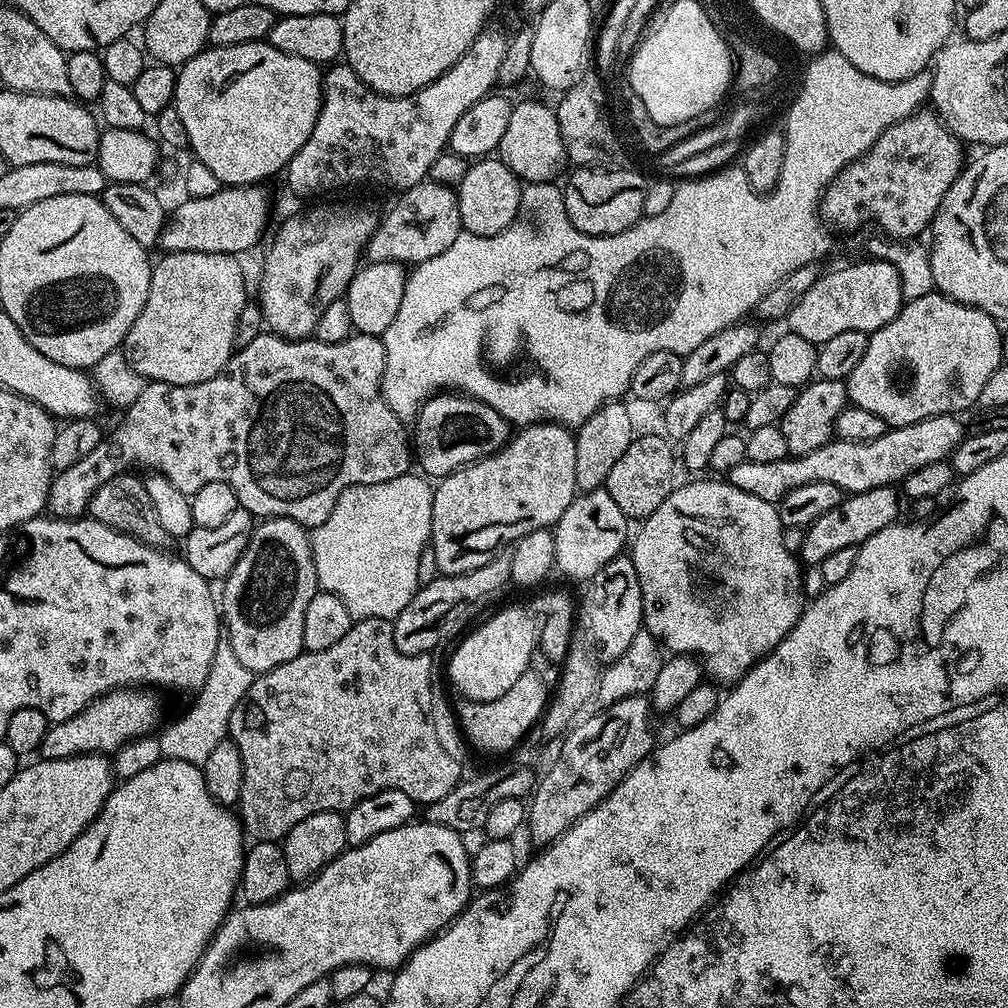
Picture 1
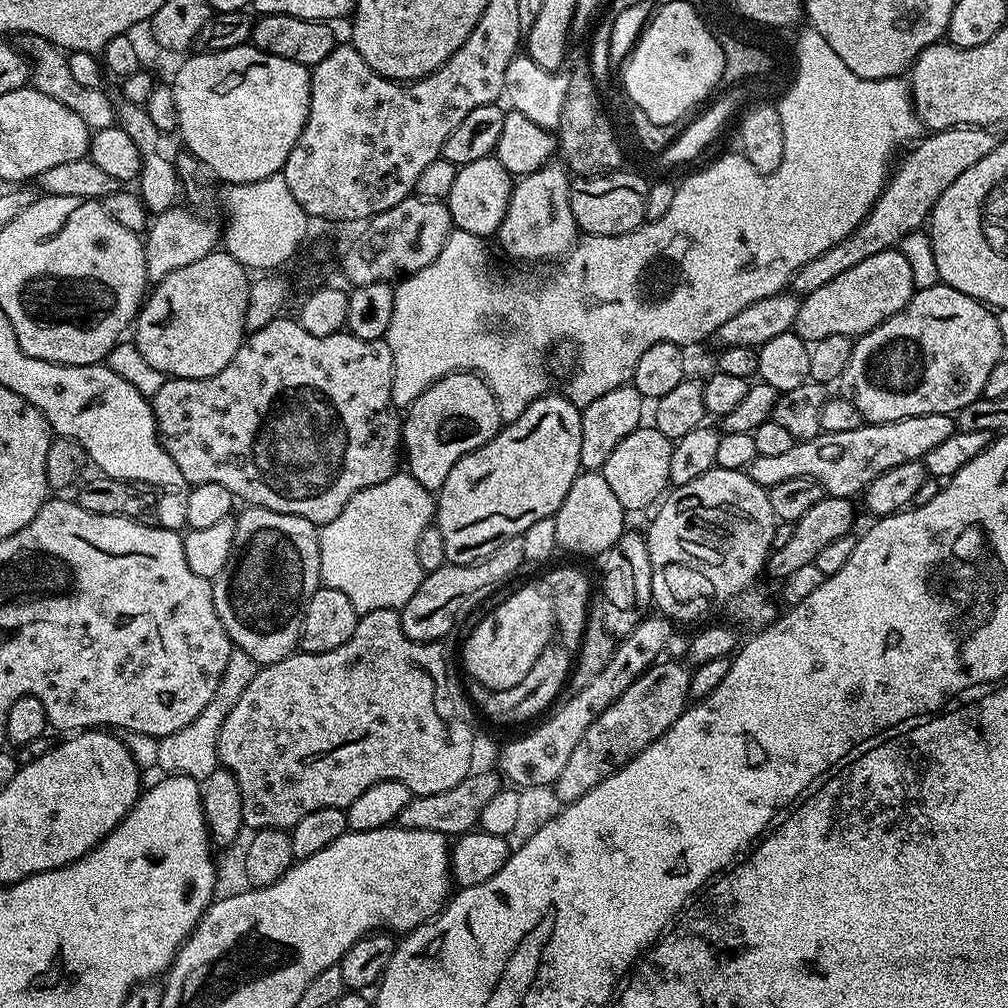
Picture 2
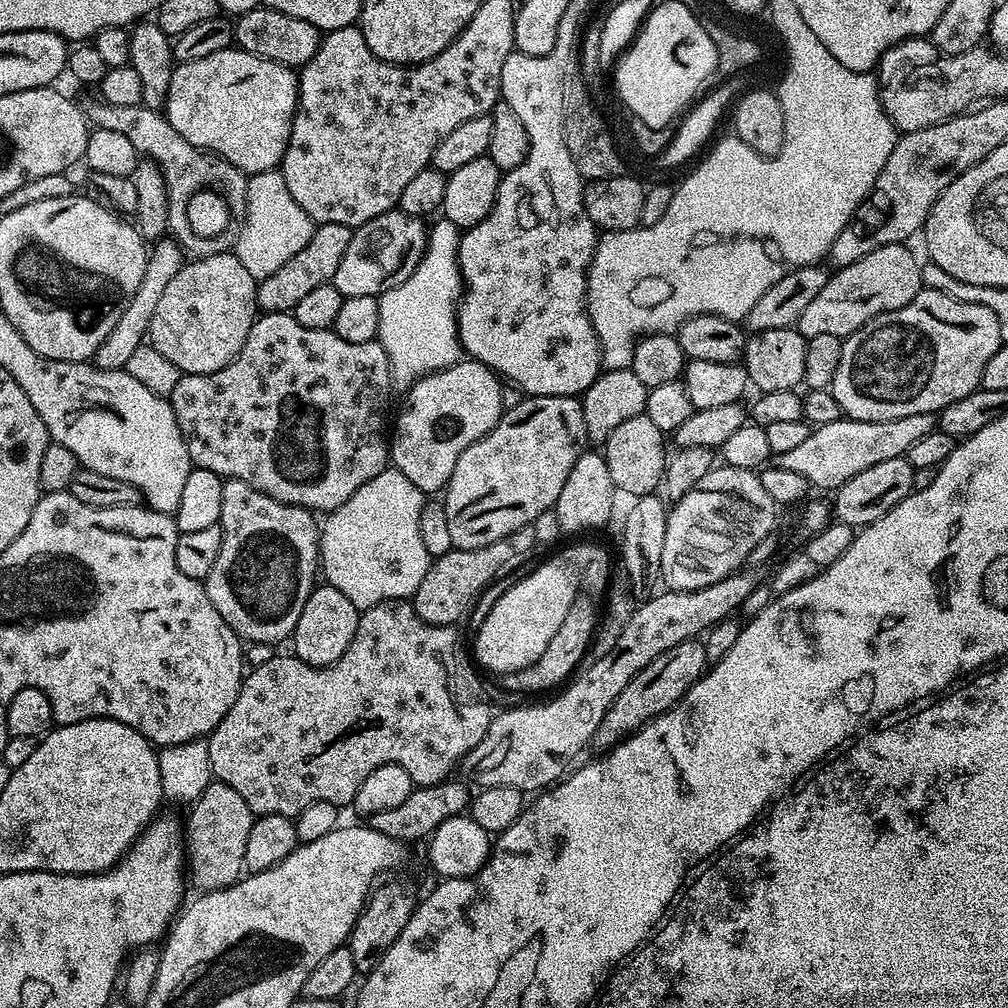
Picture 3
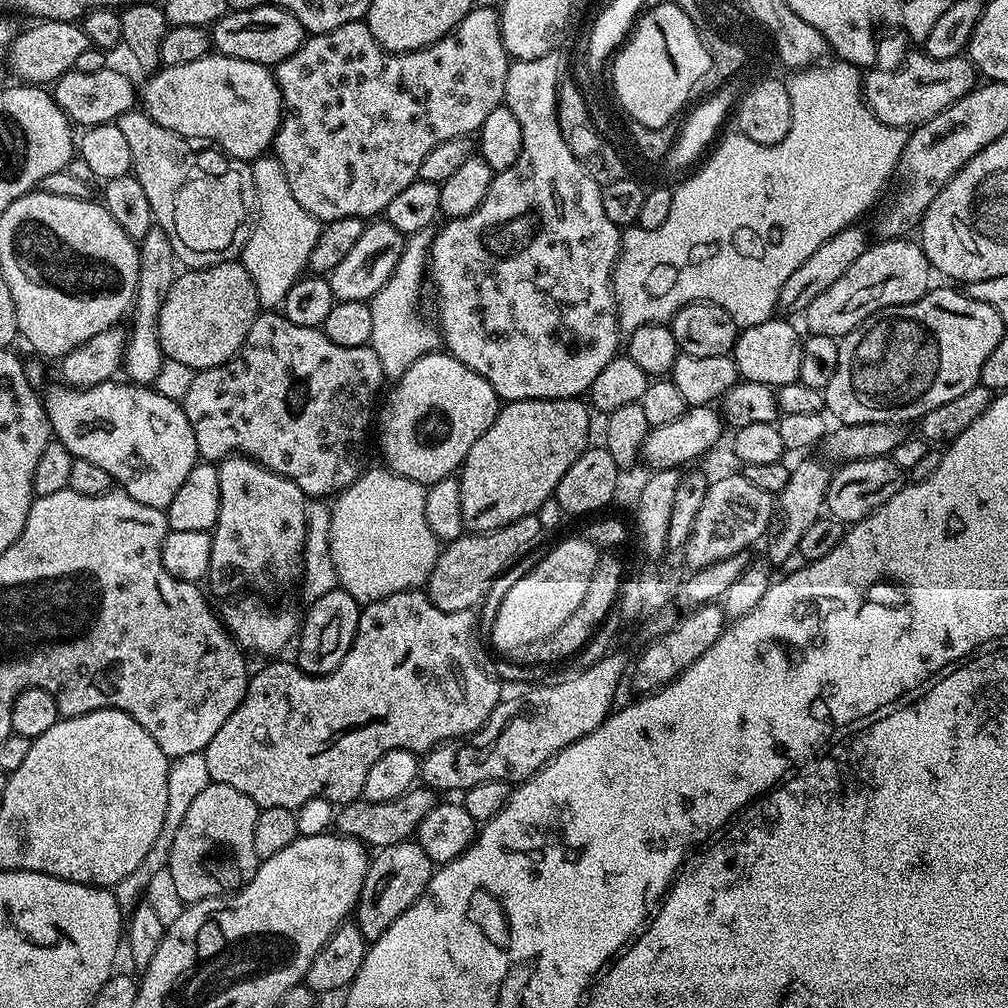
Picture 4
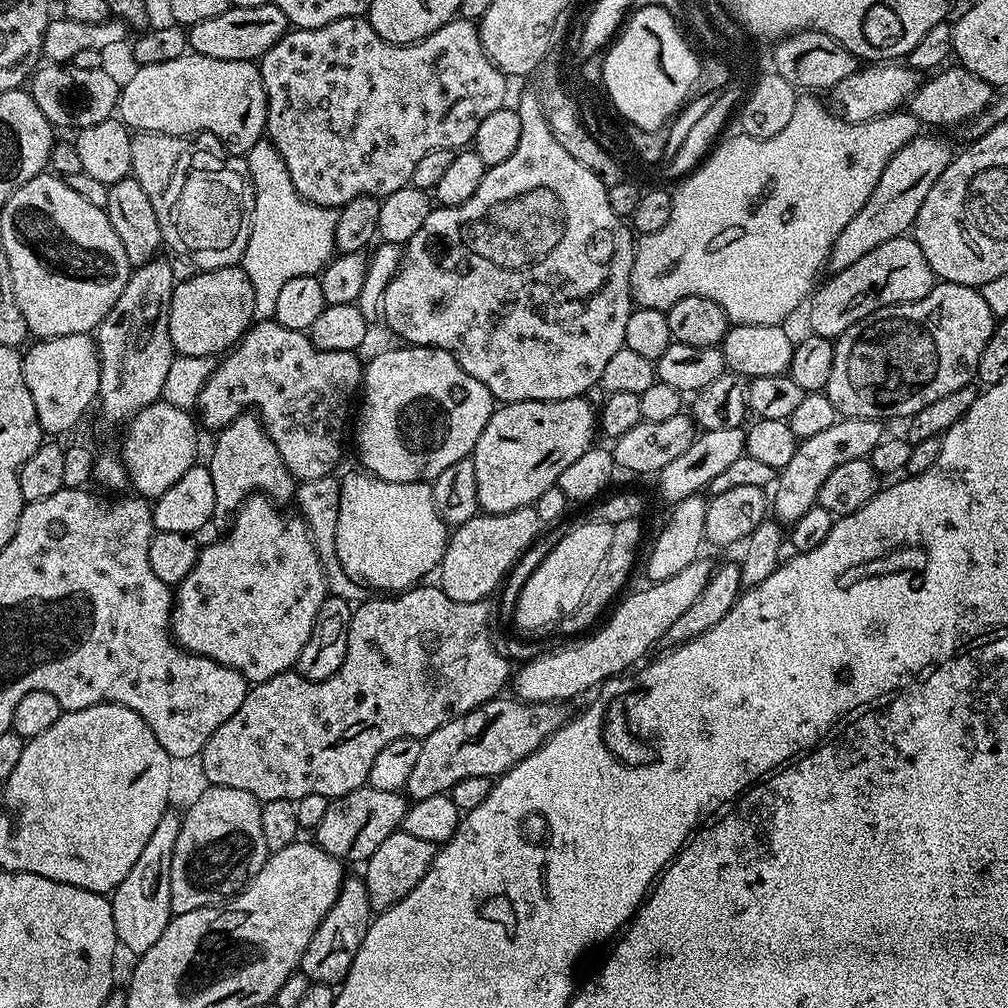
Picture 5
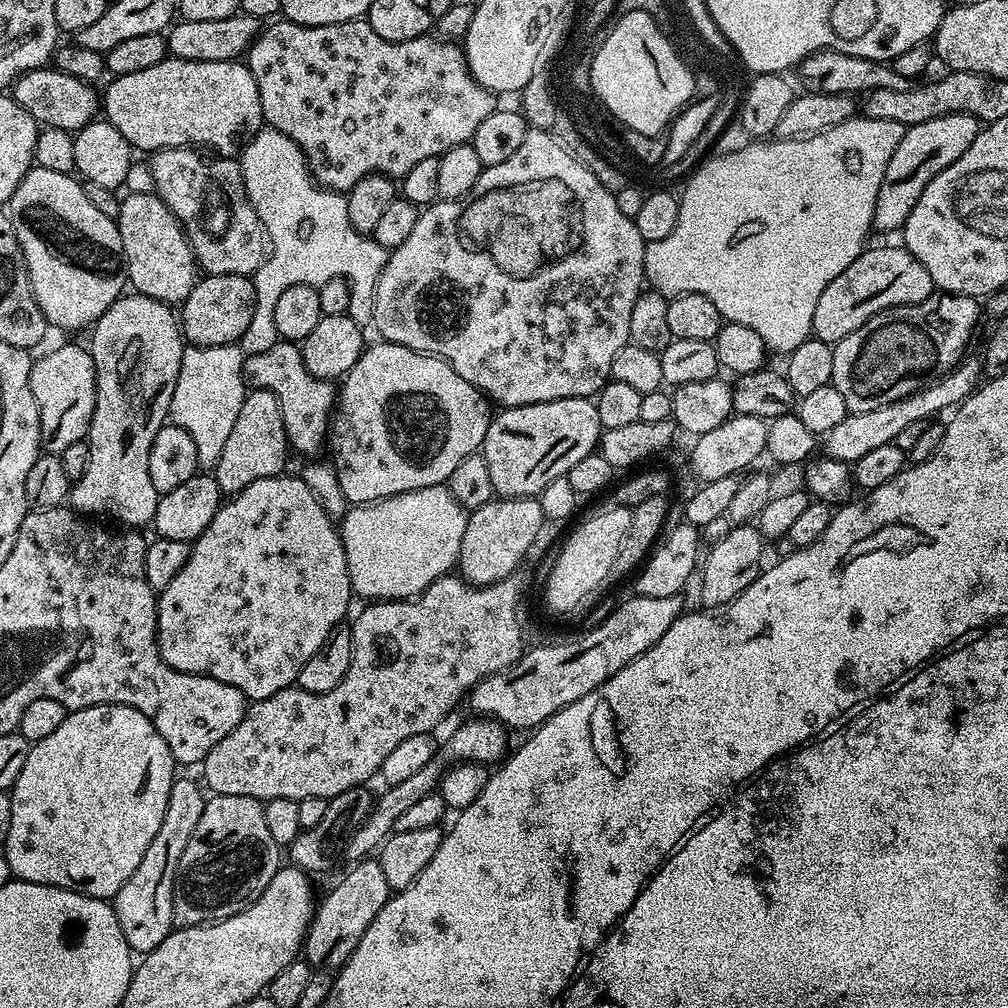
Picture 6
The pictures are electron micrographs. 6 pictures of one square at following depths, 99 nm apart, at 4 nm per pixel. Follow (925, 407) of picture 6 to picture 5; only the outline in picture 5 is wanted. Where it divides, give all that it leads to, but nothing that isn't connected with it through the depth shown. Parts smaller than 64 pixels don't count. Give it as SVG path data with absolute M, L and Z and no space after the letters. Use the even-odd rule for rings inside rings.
M838 418L834 426L813 434L810 438L799 441L794 452L794 458L779 469L774 491L770 496L770 512L781 525L791 526L806 514L806 510L817 507L818 490L822 490L822 482L830 478L830 473L838 470L842 462L854 462L861 459L865 453L871 454L880 441L885 439L885 425L879 420L854 420Z

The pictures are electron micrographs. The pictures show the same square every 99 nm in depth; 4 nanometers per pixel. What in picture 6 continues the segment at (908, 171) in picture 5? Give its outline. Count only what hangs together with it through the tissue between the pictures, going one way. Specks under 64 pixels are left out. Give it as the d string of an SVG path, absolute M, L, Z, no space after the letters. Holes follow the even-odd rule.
M946 114L938 118L930 118L930 122L918 122L905 127L902 142L898 142L898 150L894 150L894 158L890 158L890 166L886 166L886 174L882 186L878 190L878 202L874 206L872 223L875 231L892 232L903 229L910 210L914 210L914 202L922 196L922 190L946 166L958 162L962 154L978 138L982 124L970 114Z

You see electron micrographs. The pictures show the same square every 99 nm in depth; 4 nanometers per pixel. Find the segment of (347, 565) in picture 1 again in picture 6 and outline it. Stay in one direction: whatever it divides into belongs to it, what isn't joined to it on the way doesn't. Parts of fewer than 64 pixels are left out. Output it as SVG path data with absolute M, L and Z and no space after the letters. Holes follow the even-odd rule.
M444 484L387 496L385 500L375 500L372 504L349 507L342 517L339 530L346 550L353 593L357 597L365 596L368 602L406 600L423 594L439 576L449 575L457 567L467 521L468 512Z

